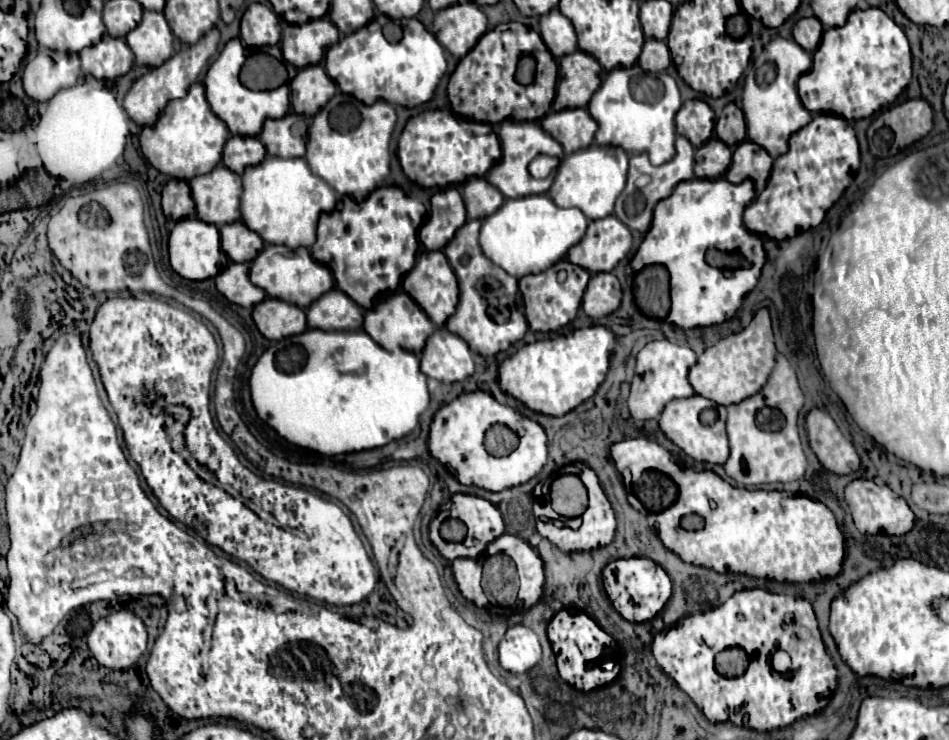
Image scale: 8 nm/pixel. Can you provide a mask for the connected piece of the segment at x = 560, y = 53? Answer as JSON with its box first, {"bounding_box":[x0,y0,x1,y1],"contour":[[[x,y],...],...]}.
{"bounding_box":[540,7,578,57],"contour":[[[558,7],[540,17],[540,35],[554,57],[564,57],[578,49],[574,27]]]}

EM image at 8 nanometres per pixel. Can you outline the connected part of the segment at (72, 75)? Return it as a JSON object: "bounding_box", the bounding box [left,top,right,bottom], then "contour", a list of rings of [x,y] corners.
{"bounding_box":[22,51,80,103],"contour":[[[40,51],[22,75],[24,91],[36,103],[52,99],[60,89],[76,85],[80,75],[80,59],[76,53],[56,55],[54,51]]]}

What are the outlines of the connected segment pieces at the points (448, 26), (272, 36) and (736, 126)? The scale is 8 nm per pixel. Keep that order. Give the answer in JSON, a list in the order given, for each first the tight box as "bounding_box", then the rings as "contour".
[{"bounding_box":[432,1,488,57],"contour":[[[472,1],[440,9],[434,17],[432,27],[436,39],[454,57],[464,57],[486,31],[488,31],[488,19],[484,11]]]},{"bounding_box":[240,3,282,47],"contour":[[[252,3],[246,9],[246,13],[240,21],[240,27],[242,27],[244,43],[252,45],[252,47],[276,45],[282,35],[278,15],[262,3]]]},{"bounding_box":[716,103,746,147],"contour":[[[728,103],[716,123],[716,137],[724,141],[728,147],[736,147],[746,139],[746,123],[744,113],[736,103]]]}]

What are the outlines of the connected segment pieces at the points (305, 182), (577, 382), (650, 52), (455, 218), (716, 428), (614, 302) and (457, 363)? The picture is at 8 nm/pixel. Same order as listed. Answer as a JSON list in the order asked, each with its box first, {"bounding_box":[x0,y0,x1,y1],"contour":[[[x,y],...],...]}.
[{"bounding_box":[240,157,336,247],"contour":[[[266,157],[260,165],[246,169],[242,175],[244,193],[240,199],[242,221],[268,245],[312,247],[316,241],[316,225],[322,211],[332,211],[336,205],[336,191],[320,177],[316,177],[302,157],[282,159]]]},{"bounding_box":[498,325,616,417],"contour":[[[592,325],[556,339],[536,341],[532,345],[524,345],[500,365],[498,383],[502,391],[522,401],[528,409],[560,417],[590,399],[604,383],[614,345],[616,337],[604,325]]]},{"bounding_box":[638,39,672,73],"contour":[[[648,39],[648,41],[644,43],[642,53],[640,53],[640,57],[638,57],[638,65],[640,65],[644,71],[658,73],[658,71],[664,71],[670,63],[672,63],[672,59],[670,59],[670,51],[668,51],[666,41]]]},{"bounding_box":[420,189,466,251],"contour":[[[442,189],[432,195],[432,211],[420,229],[420,241],[428,251],[442,251],[464,223],[466,209],[458,189]]]},{"bounding_box":[660,395,730,465],"contour":[[[692,395],[688,399],[670,401],[660,415],[660,429],[672,443],[676,443],[688,457],[696,461],[724,465],[730,455],[728,437],[726,437],[726,409],[706,397]]]},{"bounding_box":[582,273,622,317],"contour":[[[594,273],[584,291],[582,309],[588,317],[604,317],[620,307],[622,289],[614,273]]]},{"bounding_box":[420,327,474,383],"contour":[[[436,327],[436,333],[426,341],[420,371],[442,383],[462,381],[474,373],[472,353],[464,339],[448,333],[444,327]]]}]

